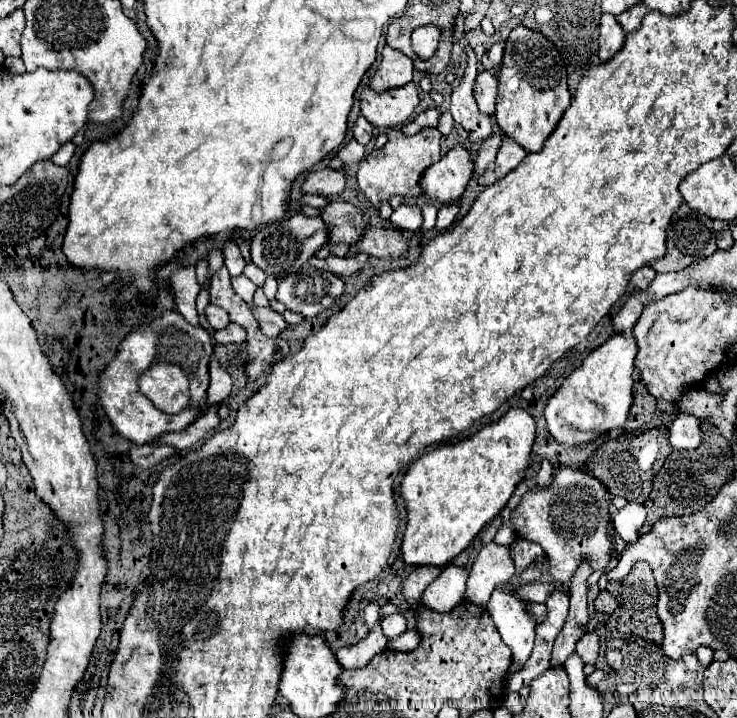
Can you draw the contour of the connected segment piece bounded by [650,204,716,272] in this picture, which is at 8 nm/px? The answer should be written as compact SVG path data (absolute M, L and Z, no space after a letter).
M682 204L674 216L672 222L668 226L668 238L666 238L666 254L658 260L654 260L650 266L656 272L678 272L688 268L690 264L712 256L716 250L716 236L714 236L714 228L712 228L712 220L704 214L698 214L694 210L690 210L686 204Z

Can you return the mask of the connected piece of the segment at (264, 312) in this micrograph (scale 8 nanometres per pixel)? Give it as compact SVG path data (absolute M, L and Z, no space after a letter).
M270 306L268 308L252 308L252 312L254 312L254 316L260 322L262 334L266 334L270 338L276 338L282 330L288 328L288 322L284 320L284 316L274 312Z

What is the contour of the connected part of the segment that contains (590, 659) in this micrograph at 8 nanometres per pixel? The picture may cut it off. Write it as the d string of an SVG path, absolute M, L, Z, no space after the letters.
M586 632L578 644L576 644L576 654L586 662L586 664L594 664L600 652L600 638L596 632Z

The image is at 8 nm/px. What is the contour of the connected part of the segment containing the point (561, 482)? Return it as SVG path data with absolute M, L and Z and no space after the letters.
M560 468L554 474L550 488L534 488L528 492L520 506L512 512L512 524L518 538L526 538L544 548L548 556L548 572L554 584L570 586L570 578L582 562L588 562L594 570L608 566L612 544L608 540L606 524L610 516L606 486L590 476L590 472Z

